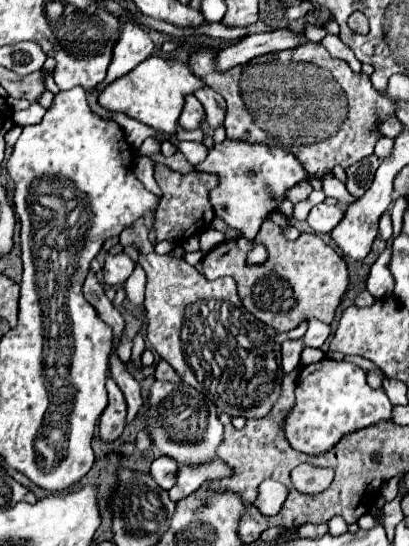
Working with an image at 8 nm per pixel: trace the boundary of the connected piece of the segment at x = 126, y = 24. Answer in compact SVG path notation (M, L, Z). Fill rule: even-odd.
M120 19L118 41L114 45L114 53L112 53L112 61L110 61L106 79L102 83L98 83L98 93L112 81L120 79L128 71L132 71L138 63L148 59L154 53L154 49L156 49L154 41L138 23L132 23L130 19Z

